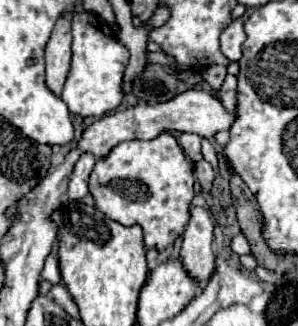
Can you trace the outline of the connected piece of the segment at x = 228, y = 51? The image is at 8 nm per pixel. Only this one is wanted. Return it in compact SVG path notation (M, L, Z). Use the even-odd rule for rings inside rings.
M234 20L220 36L220 44L222 44L222 54L230 60L236 62L242 56L242 42L246 40L246 32L244 32L243 20Z

